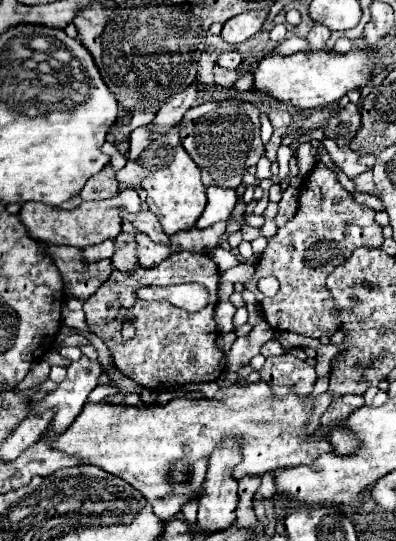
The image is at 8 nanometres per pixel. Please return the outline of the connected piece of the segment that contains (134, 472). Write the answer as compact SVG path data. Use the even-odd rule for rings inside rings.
M256 382L246 388L232 384L226 388L220 388L214 398L194 398L192 394L186 394L182 398L172 398L168 404L156 404L156 406L114 406L108 402L92 404L86 402L80 416L70 424L68 430L64 430L58 438L52 440L52 448L64 452L66 456L78 458L82 464L92 464L108 474L114 474L122 480L126 480L130 486L134 486L154 508L156 516L160 516L164 522L168 522L174 514L180 512L182 504L190 498L190 484L172 484L168 480L168 464L176 460L184 460L186 464L194 464L198 458L210 458L214 446L220 446L220 440L224 440L226 434L242 434L242 456L244 460L240 466L234 468L234 478L242 476L262 476L274 468L290 468L300 464L312 464L320 454L332 450L332 444L326 440L312 440L308 434L304 434L304 424L308 416L312 414L312 402L316 394L312 394L306 402L302 402L294 392L290 392L284 398L276 398L270 384Z

